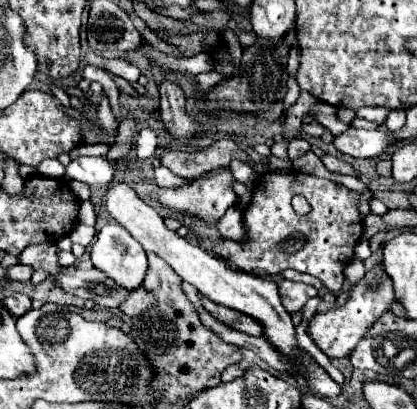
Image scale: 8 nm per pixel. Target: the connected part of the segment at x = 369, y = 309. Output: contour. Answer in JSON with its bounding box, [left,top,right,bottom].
[307,271,395,359]

